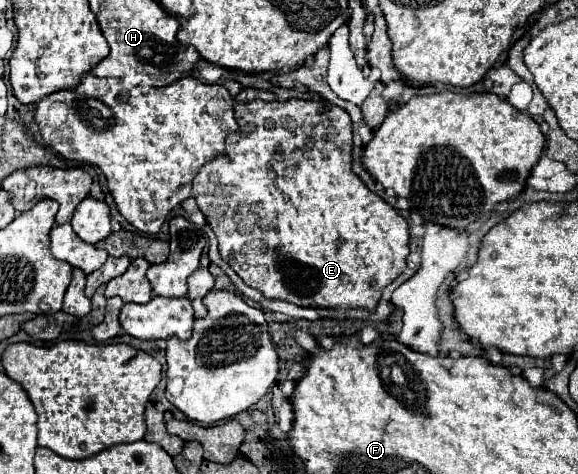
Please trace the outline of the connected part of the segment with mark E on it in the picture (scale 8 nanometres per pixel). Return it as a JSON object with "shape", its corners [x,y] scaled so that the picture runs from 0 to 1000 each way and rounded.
{"shape":[[[500,209],[493,217],[483,213],[424,213],[410,222],[410,259],[413,272],[403,276],[389,293],[389,319],[369,331],[369,340],[355,344],[341,373],[334,378],[334,416],[351,445],[358,470],[375,496],[379,530],[386,551],[393,551],[403,572],[431,601],[448,610],[465,631],[486,631],[510,639],[517,648],[635,648],[649,652],[652,635],[659,631],[659,614],[701,568],[701,546],[708,538],[708,475],[704,466],[656,411],[638,403],[631,386],[607,361],[607,310],[611,310],[611,285],[607,285],[607,247],[597,238],[597,230],[580,226],[566,213],[528,213],[528,209]]]}

